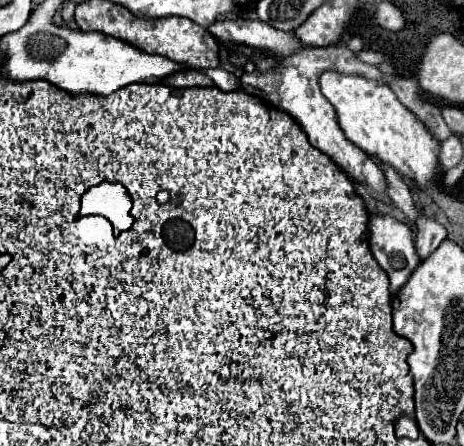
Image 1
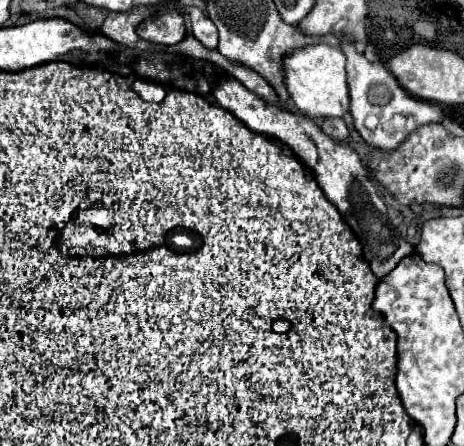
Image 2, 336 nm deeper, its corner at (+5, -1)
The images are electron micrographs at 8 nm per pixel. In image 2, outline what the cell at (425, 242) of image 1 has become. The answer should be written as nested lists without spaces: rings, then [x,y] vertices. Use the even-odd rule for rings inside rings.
[[[342,37],[342,51],[348,59],[346,71],[348,71],[348,87],[350,87],[350,103],[352,103],[350,115],[354,119],[356,131],[362,135],[362,139],[368,145],[384,153],[392,153],[418,127],[430,123],[442,123],[444,111],[436,103],[410,97],[382,63],[372,63],[366,57],[358,55],[354,51],[354,41],[350,37]]]

